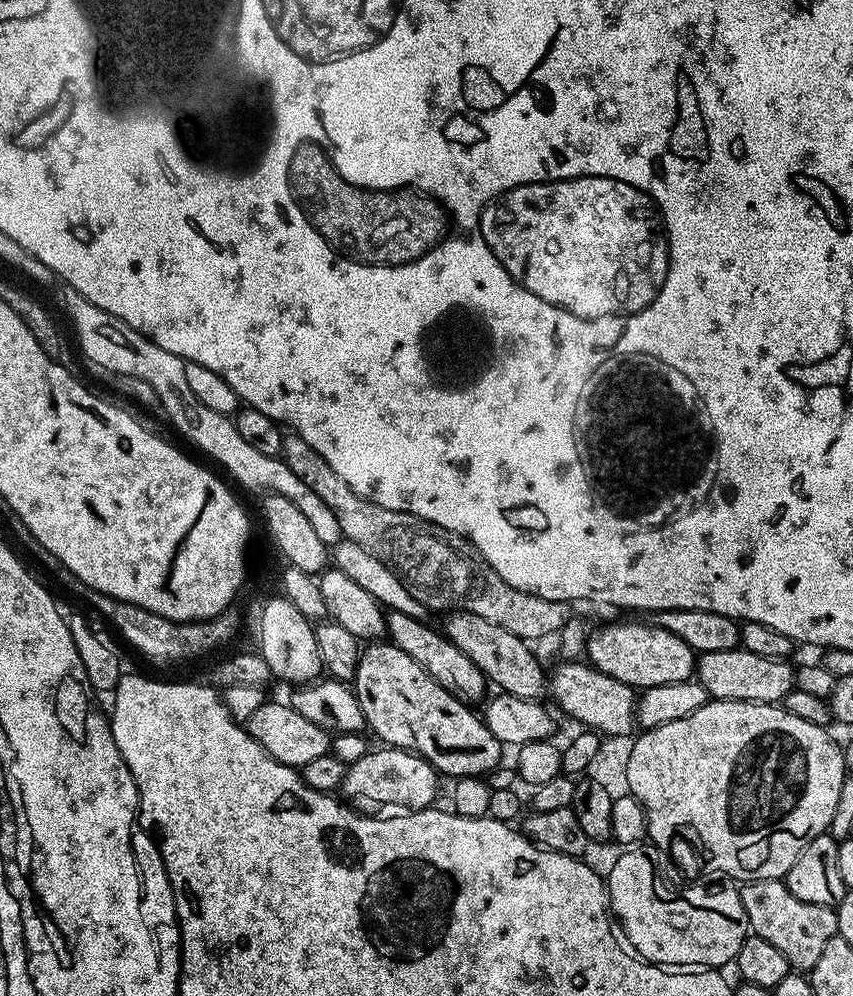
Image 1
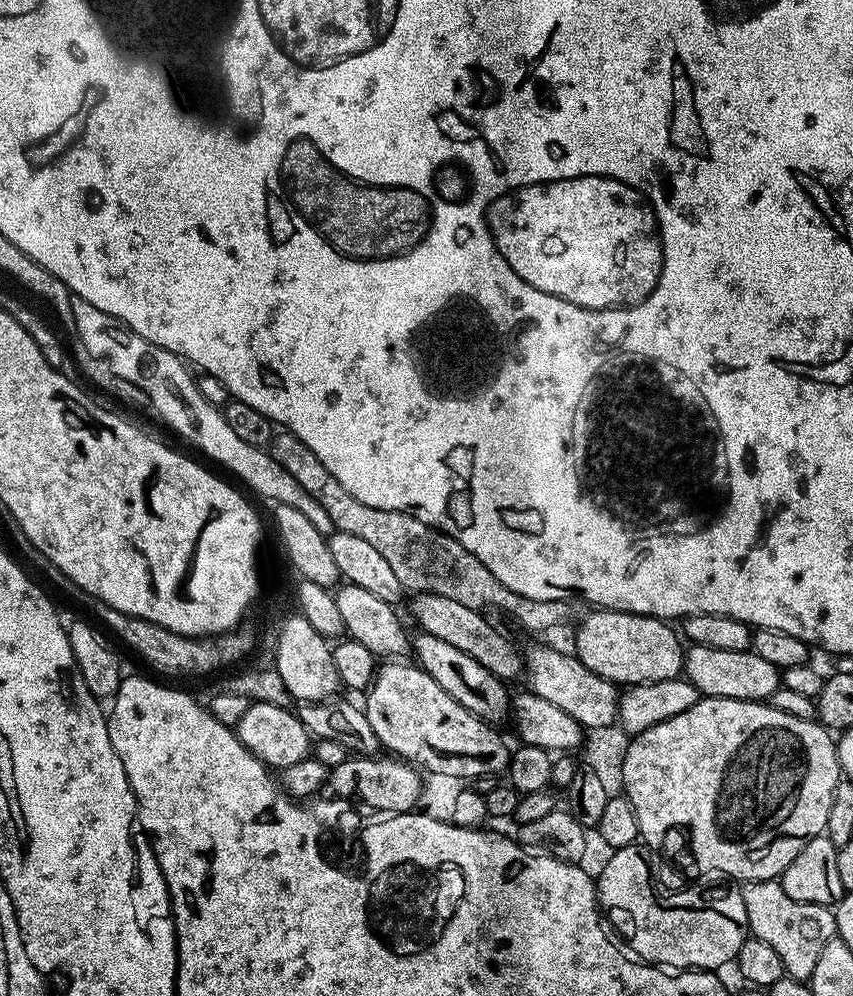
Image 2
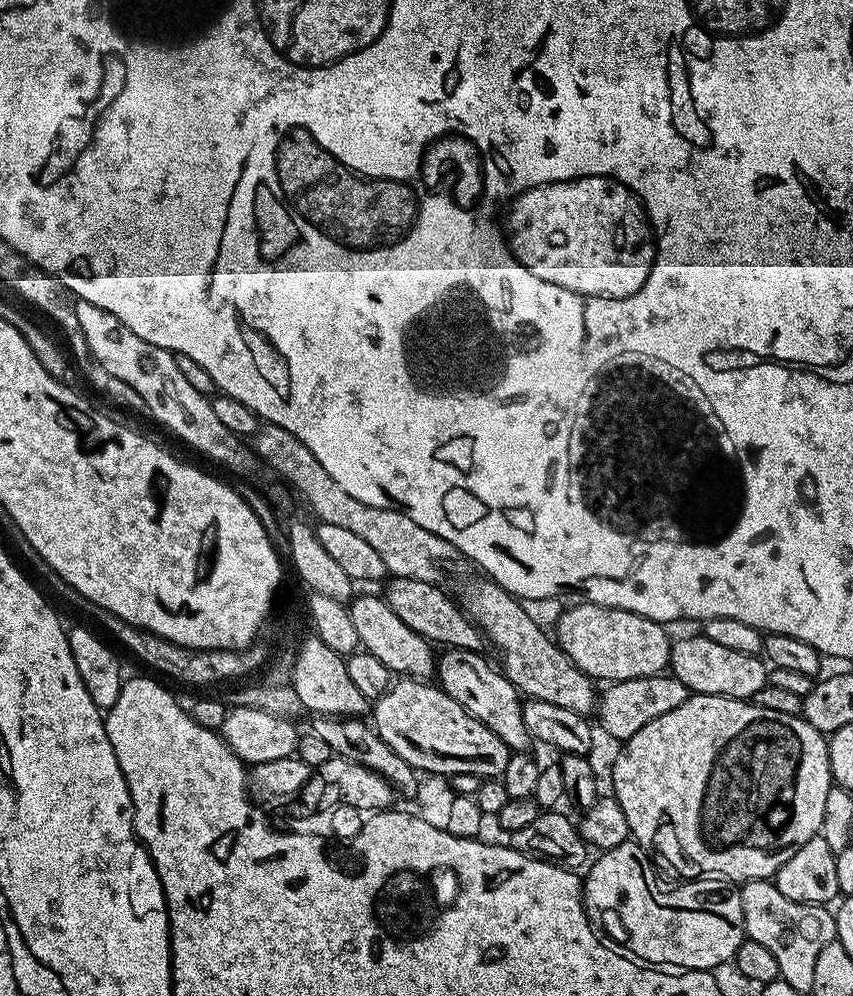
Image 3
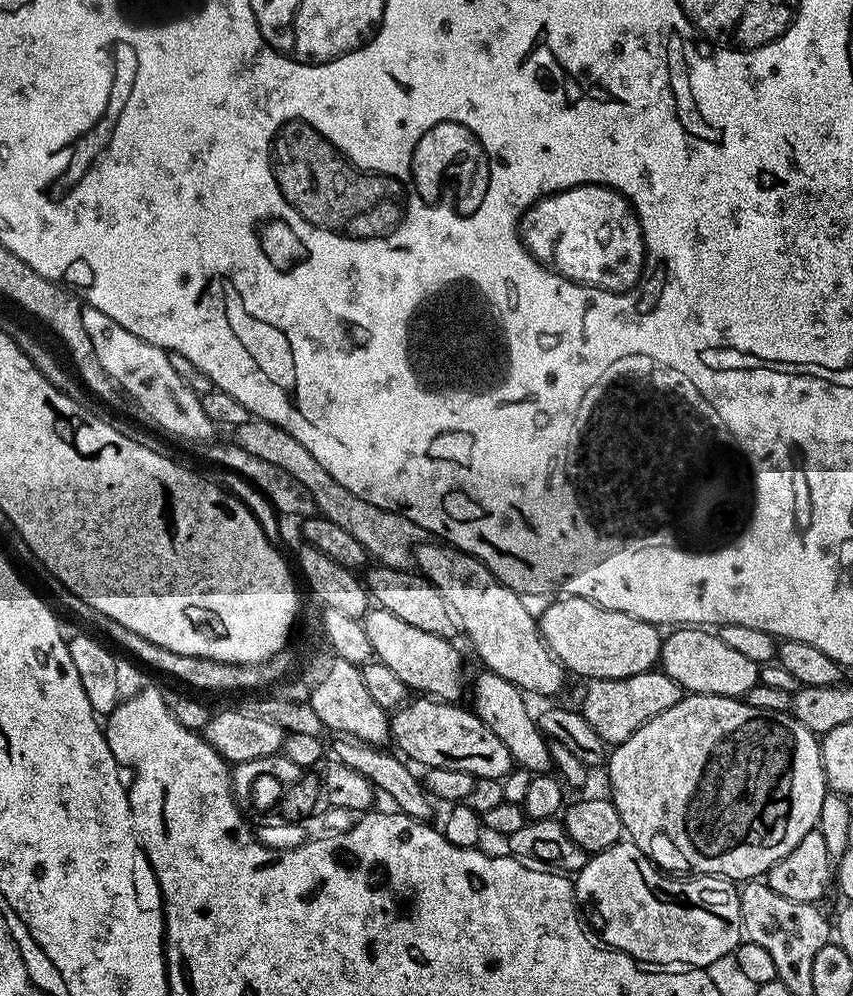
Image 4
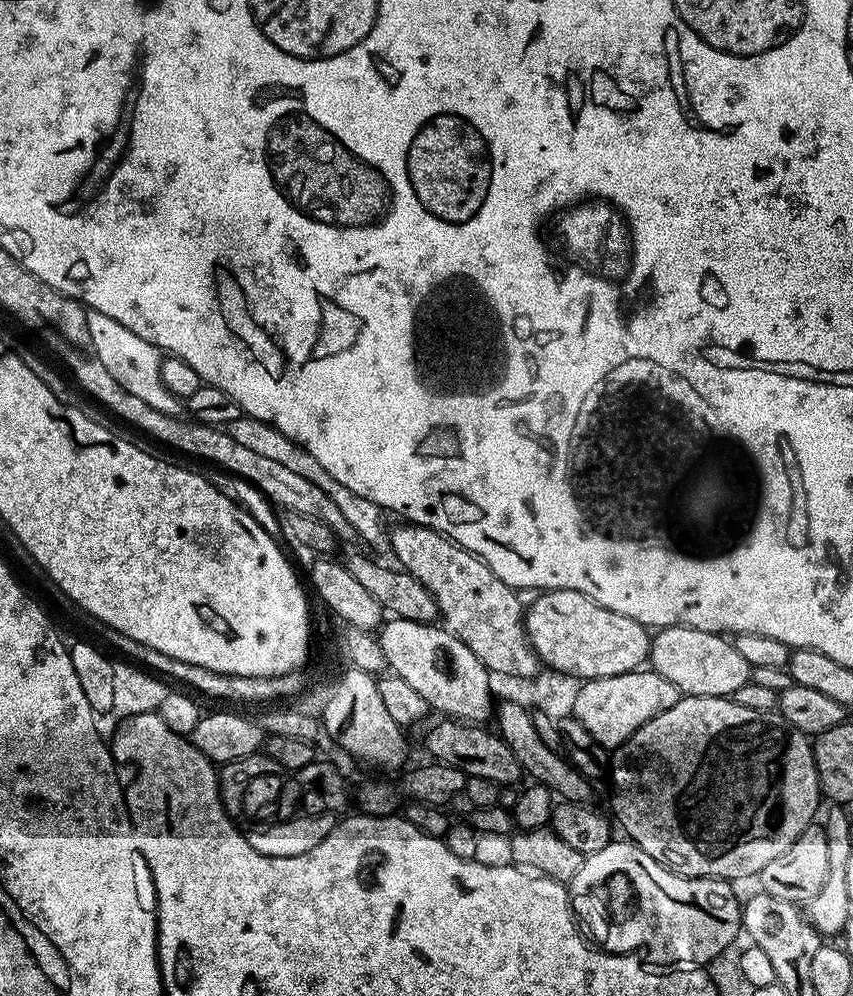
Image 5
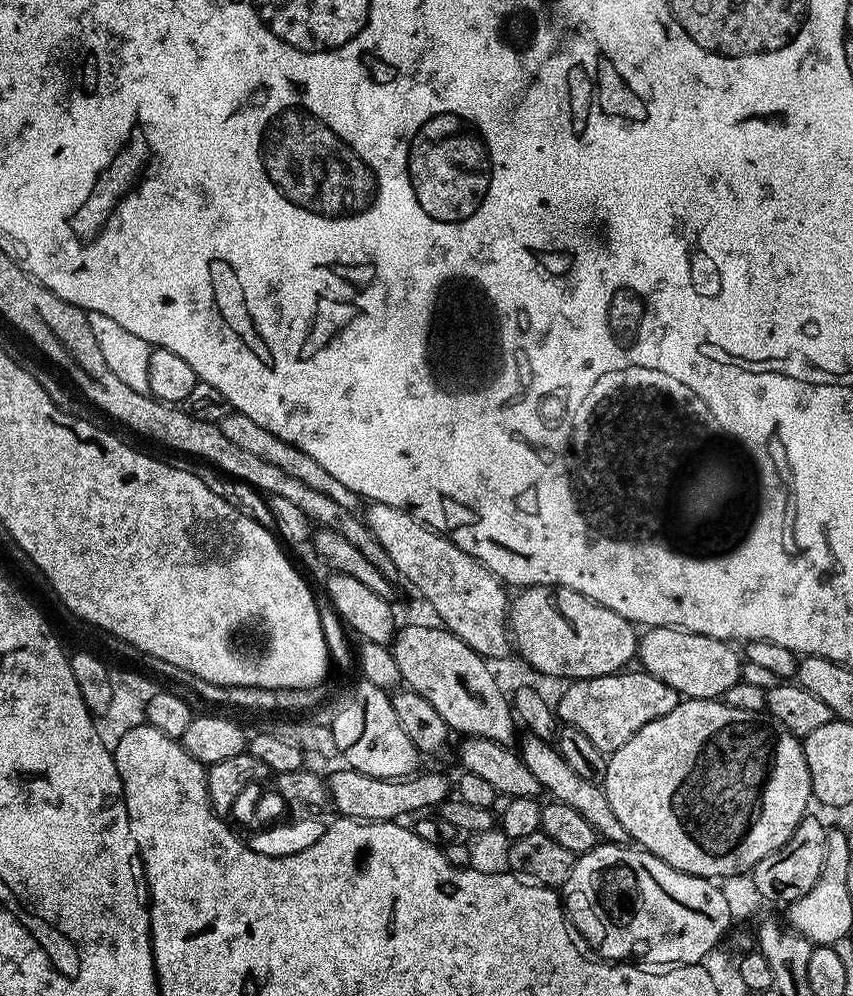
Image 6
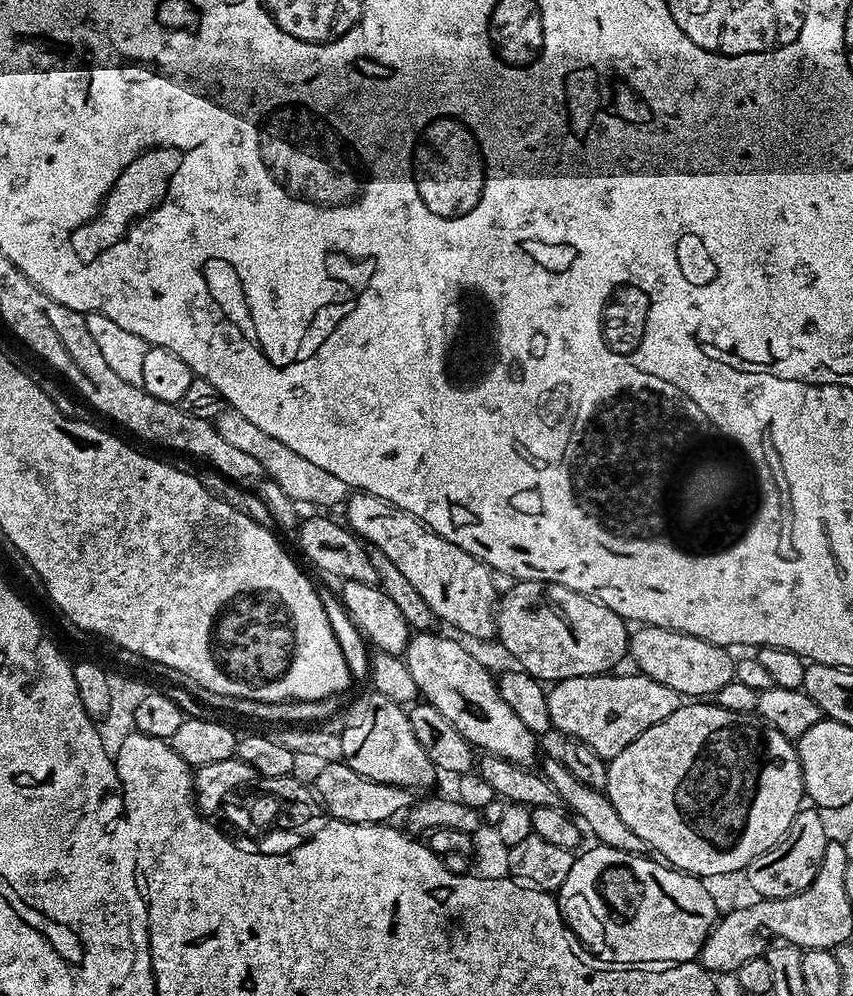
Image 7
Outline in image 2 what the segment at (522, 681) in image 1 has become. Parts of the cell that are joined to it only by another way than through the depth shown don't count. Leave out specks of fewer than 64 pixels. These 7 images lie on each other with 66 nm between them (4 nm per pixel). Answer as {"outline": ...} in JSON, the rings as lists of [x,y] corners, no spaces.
{"outline":[[[417,592],[411,597],[412,616],[416,619],[416,628],[426,634],[434,634],[434,638],[442,638],[442,642],[450,642],[462,654],[469,654],[476,662],[482,663],[486,670],[505,682],[521,677],[523,673],[523,655],[520,650],[487,620],[487,615],[462,606],[462,602],[454,602],[454,598],[442,598],[442,594],[426,594]]]}

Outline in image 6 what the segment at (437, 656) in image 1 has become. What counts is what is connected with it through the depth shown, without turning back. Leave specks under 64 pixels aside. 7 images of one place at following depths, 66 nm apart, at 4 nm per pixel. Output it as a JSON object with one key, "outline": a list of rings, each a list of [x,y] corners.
{"outline":[[[524,734],[519,737],[518,751],[520,763],[525,764],[533,772],[534,778],[538,778],[541,789],[545,793],[549,792],[547,795],[551,799],[566,802],[566,806],[578,810],[578,814],[582,814],[582,818],[586,818],[586,822],[590,822],[590,826],[594,826],[596,835],[601,841],[622,845],[629,843],[630,837],[626,826],[622,826],[622,822],[618,822],[618,818],[614,818],[614,810],[606,798],[603,787],[590,782],[590,778],[582,778],[582,774],[576,773],[566,763],[566,758],[562,758],[562,754],[549,741],[531,734]]]}

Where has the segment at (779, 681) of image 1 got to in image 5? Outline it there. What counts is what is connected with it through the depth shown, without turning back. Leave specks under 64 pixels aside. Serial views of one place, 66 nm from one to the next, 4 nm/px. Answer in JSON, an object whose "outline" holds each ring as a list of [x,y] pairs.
{"outline":[[[676,624],[672,628],[661,628],[651,637],[648,645],[647,663],[651,671],[662,674],[662,678],[674,682],[678,690],[684,696],[723,696],[730,698],[742,686],[750,683],[753,668],[738,654],[735,643],[731,639],[725,638],[719,632],[707,632],[697,628],[687,628],[681,624]]]}

